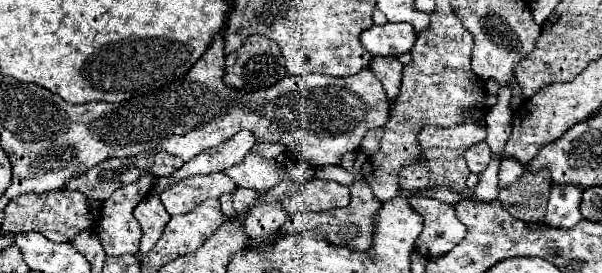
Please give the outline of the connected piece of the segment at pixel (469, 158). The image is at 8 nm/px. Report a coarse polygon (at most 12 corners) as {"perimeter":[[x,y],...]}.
{"perimeter":[[486,142],[472,144],[464,156],[470,172],[482,174],[492,160]]}

